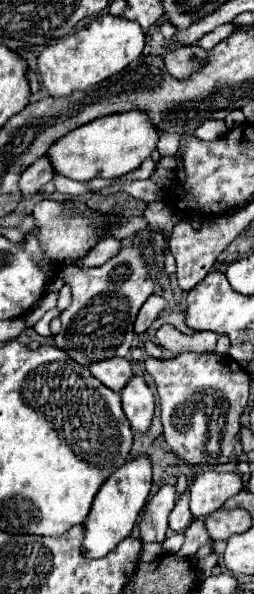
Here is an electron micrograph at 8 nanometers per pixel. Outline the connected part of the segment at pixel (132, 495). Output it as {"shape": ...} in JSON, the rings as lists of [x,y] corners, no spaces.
{"shape":[[[140,456],[128,460],[106,484],[100,488],[98,496],[94,498],[94,508],[84,524],[84,540],[82,540],[82,554],[86,558],[104,558],[118,542],[122,542],[134,528],[140,510],[146,504],[152,486],[152,466],[148,456]]]}

